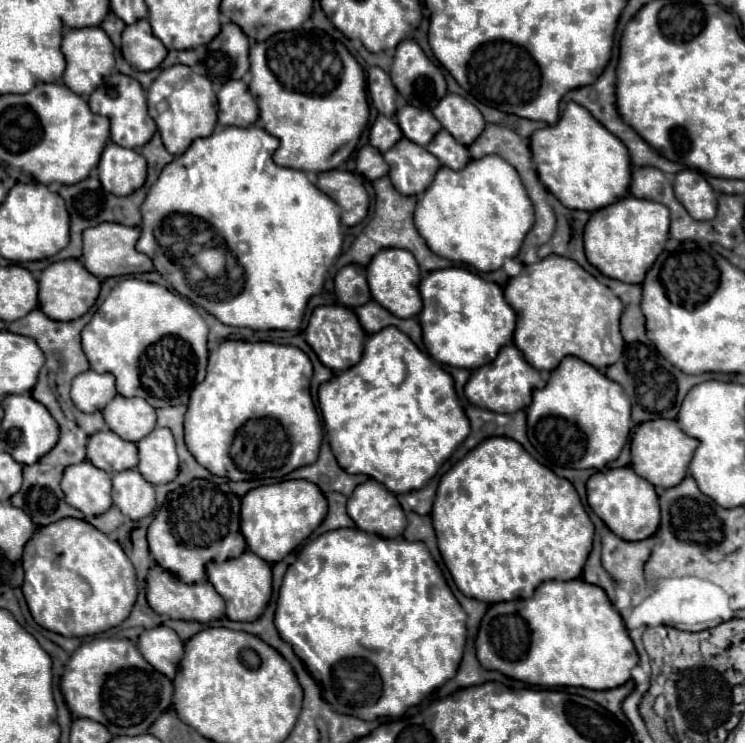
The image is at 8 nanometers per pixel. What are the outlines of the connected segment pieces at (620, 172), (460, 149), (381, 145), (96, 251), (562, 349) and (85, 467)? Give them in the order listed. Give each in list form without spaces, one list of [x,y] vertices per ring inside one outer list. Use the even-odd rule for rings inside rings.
[[[567,103],[555,125],[531,135],[531,153],[543,185],[567,207],[581,211],[603,209],[627,195],[631,183],[631,159],[623,141],[603,129],[587,109]]]
[[[441,129],[433,141],[427,145],[427,151],[433,153],[441,165],[449,167],[449,169],[463,169],[469,161],[469,153],[465,145],[459,145],[451,133],[447,133],[445,129]]]
[[[379,115],[377,121],[375,121],[373,127],[371,127],[369,143],[371,143],[373,147],[377,147],[381,153],[385,153],[385,151],[391,149],[391,145],[395,145],[395,141],[399,141],[401,137],[403,137],[403,131],[399,129],[399,125],[397,125],[393,119]]]
[[[101,223],[97,227],[89,227],[83,231],[83,257],[81,263],[99,279],[115,277],[115,275],[137,275],[153,269],[153,263],[147,255],[135,249],[135,243],[141,235],[139,227],[127,227],[119,223]]]
[[[547,255],[545,259],[533,265],[525,265],[523,271],[517,277],[511,277],[509,283],[505,285],[505,301],[517,313],[517,327],[513,341],[523,353],[523,357],[539,371],[555,369],[555,365],[559,365],[559,361],[567,355],[579,357],[589,365],[597,367],[599,371],[603,371],[607,369],[607,365],[613,365],[623,353],[625,341],[619,331],[623,303],[607,285],[601,285],[589,271],[585,271],[573,259]]]
[[[89,461],[69,465],[61,479],[65,501],[85,515],[101,515],[111,507],[111,477]]]

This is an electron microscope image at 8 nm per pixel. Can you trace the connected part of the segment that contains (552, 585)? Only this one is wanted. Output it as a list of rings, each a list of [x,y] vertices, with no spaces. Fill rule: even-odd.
[[[583,579],[545,581],[537,587],[531,599],[491,605],[481,621],[475,647],[477,659],[485,669],[539,687],[585,687],[593,691],[615,689],[629,681],[631,669],[639,663],[639,655],[619,611],[601,587]]]

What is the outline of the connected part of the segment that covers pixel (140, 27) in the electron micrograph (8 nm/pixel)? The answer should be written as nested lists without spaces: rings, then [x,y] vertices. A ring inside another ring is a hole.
[[[147,19],[127,25],[123,31],[121,53],[125,61],[137,71],[151,71],[161,65],[167,55],[165,45],[153,35]]]

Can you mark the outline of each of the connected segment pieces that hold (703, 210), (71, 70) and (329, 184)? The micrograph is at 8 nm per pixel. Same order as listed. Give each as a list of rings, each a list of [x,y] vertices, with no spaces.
[[[685,169],[675,177],[675,197],[695,219],[711,219],[717,213],[717,195],[705,177],[693,169]]]
[[[85,27],[85,29],[69,29],[63,37],[61,51],[67,61],[67,69],[63,73],[65,85],[77,93],[77,95],[91,95],[103,81],[105,77],[111,75],[115,67],[115,57],[113,57],[113,43],[107,37],[107,33],[101,27]]]
[[[333,169],[333,171],[319,173],[317,187],[343,209],[341,223],[345,227],[357,225],[359,221],[365,219],[369,209],[369,195],[365,191],[361,177],[349,171]]]

